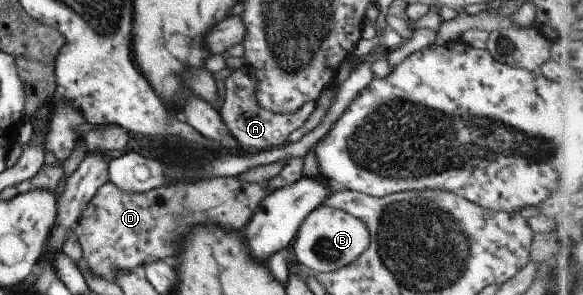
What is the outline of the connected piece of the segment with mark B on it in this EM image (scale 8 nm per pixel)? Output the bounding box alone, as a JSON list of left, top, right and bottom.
[290,205,370,278]

